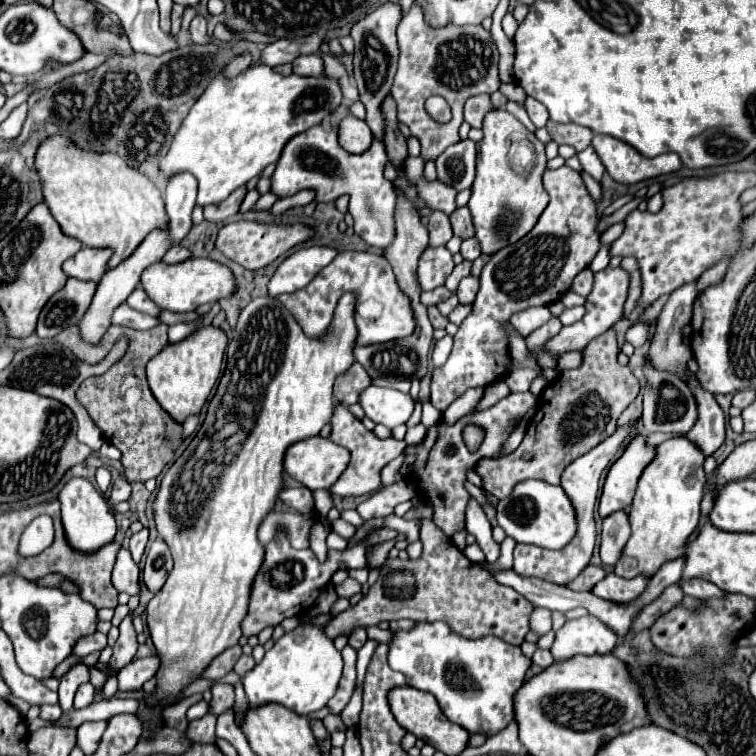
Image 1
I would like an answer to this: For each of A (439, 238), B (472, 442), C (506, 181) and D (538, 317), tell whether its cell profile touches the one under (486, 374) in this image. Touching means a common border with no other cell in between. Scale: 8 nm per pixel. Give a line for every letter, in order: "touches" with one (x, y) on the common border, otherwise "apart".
A: apart
B: apart
C: touches (537, 219)
D: touches (526, 308)

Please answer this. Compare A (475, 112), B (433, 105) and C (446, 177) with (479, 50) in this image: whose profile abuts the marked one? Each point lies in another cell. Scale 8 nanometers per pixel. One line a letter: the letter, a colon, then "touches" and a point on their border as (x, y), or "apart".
A: touches (467, 99)
B: touches (445, 102)
C: touches (447, 147)

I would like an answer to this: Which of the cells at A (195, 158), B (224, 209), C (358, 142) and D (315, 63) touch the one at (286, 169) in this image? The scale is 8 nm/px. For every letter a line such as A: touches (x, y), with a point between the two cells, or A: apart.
A: touches (295, 135)
B: apart
C: touches (347, 150)
D: apart

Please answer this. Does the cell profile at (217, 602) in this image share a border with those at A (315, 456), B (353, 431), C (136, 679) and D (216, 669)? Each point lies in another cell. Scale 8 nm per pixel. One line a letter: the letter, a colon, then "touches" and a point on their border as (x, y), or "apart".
A: touches (293, 444)
B: touches (332, 413)
C: touches (159, 664)
D: touches (215, 658)

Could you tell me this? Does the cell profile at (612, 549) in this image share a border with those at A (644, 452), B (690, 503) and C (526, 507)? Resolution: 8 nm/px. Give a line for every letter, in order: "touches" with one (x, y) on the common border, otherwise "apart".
A: touches (613, 512)
B: touches (625, 543)
C: apart

